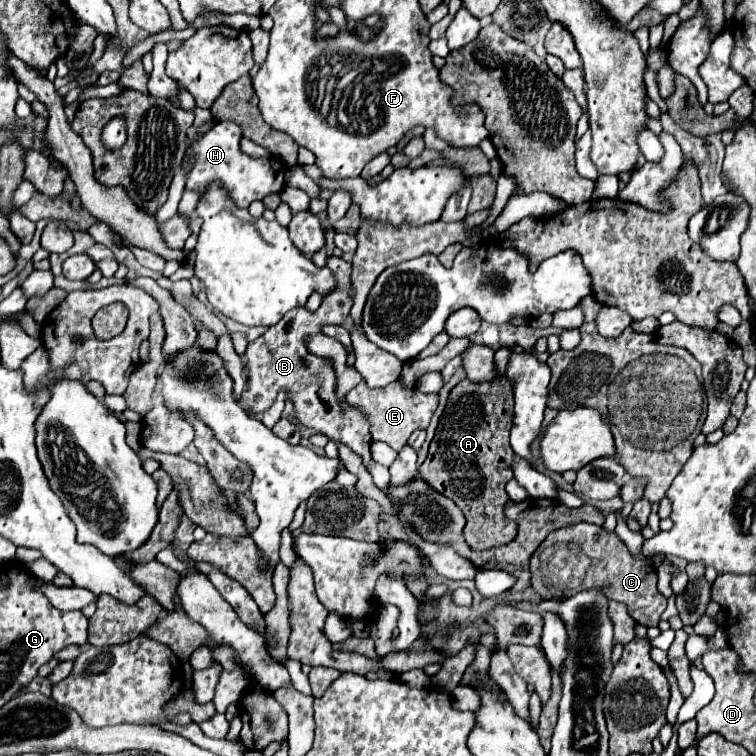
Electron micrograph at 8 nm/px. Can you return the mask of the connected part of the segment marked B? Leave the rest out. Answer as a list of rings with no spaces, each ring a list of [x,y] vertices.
[[[330,255],[326,267],[332,271],[338,287],[334,287],[330,295],[322,297],[322,305],[316,311],[310,311],[306,307],[294,307],[276,325],[268,327],[264,335],[248,343],[244,351],[248,379],[242,391],[242,405],[244,409],[262,415],[266,409],[272,407],[278,393],[284,391],[286,399],[290,399],[294,405],[294,421],[298,425],[320,431],[334,441],[346,443],[352,451],[356,451],[364,459],[364,465],[368,465],[368,461],[372,459],[370,455],[372,435],[370,435],[368,415],[360,407],[352,407],[350,403],[346,403],[346,399],[338,399],[336,385],[334,385],[334,377],[336,377],[334,363],[330,359],[316,357],[306,349],[306,339],[310,335],[322,335],[324,325],[342,325],[352,309],[350,263]]]

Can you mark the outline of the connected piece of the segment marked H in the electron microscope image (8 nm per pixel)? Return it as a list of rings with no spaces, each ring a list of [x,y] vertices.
[[[218,121],[208,133],[204,133],[196,143],[188,147],[188,157],[192,159],[192,167],[186,173],[186,189],[196,191],[200,197],[206,193],[206,187],[214,181],[226,187],[230,199],[238,207],[248,207],[256,199],[264,199],[270,193],[280,193],[284,187],[286,167],[282,161],[274,157],[254,159],[240,149],[242,131],[232,121]]]

